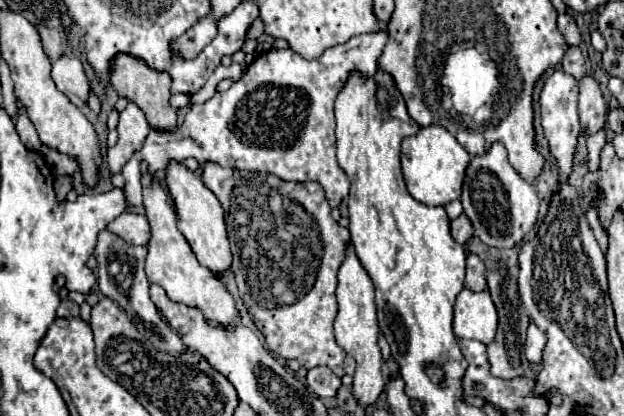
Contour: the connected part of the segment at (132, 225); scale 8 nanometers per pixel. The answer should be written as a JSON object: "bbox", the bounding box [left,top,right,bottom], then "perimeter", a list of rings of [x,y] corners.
{"bbox":[108,211,150,245],"perimeter":[[[124,211],[108,225],[108,229],[134,245],[148,245],[150,239],[150,227],[146,215],[134,215]]]}

